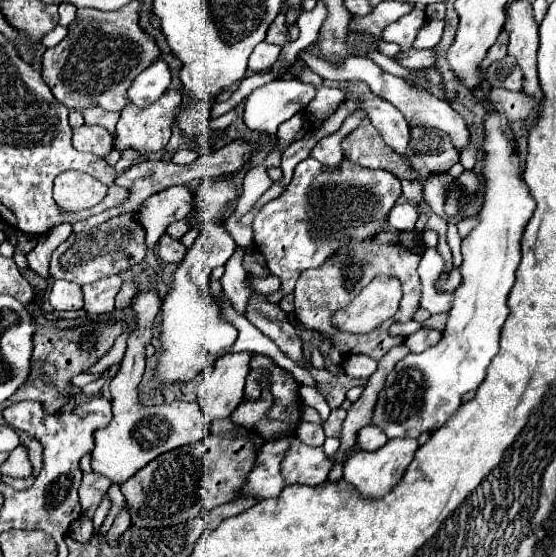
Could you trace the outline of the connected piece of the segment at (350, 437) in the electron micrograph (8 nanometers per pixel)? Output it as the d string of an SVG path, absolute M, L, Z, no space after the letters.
M405 345L393 347L393 351L389 351L381 361L377 371L369 377L363 395L351 405L351 409L347 411L347 417L343 421L343 429L341 429L341 447L335 453L335 463L343 463L345 455L349 453L349 449L355 447L357 443L357 433L359 429L363 429L365 425L371 423L371 413L375 409L375 401L379 395L379 389L383 389L387 375L393 371L395 363L401 361L405 355L409 355L409 349Z

